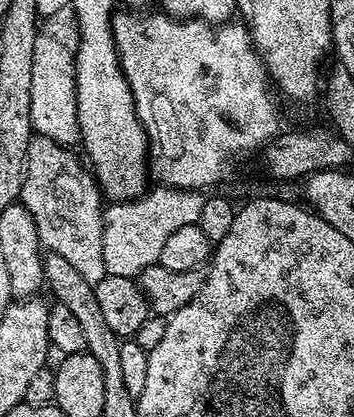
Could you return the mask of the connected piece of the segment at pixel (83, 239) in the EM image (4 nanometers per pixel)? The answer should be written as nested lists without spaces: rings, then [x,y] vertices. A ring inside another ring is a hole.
[[[32,136],[27,152],[27,170],[23,176],[21,204],[37,223],[40,246],[47,253],[69,259],[69,263],[77,267],[77,272],[84,277],[85,283],[95,286],[107,276],[102,251],[105,201],[88,166],[71,153],[68,146],[59,145],[53,138]]]

